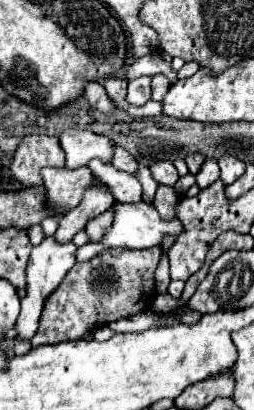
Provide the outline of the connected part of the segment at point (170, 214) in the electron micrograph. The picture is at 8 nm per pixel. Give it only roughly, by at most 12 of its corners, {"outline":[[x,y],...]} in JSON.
{"outline":[[159,186],[153,206],[163,218],[175,218],[179,194],[171,186]]}

